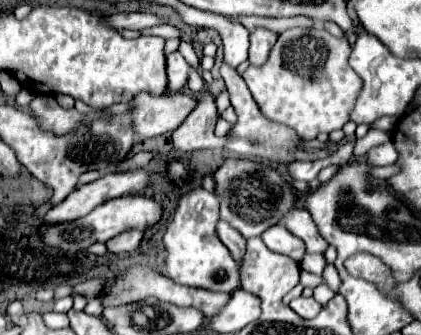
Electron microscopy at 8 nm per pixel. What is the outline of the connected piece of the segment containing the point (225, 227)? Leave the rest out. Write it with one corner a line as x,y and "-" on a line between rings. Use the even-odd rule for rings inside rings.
225,220
217,222
217,236
229,248
229,252
235,258
235,262
239,262
241,256
245,254
245,238
235,228
231,228

